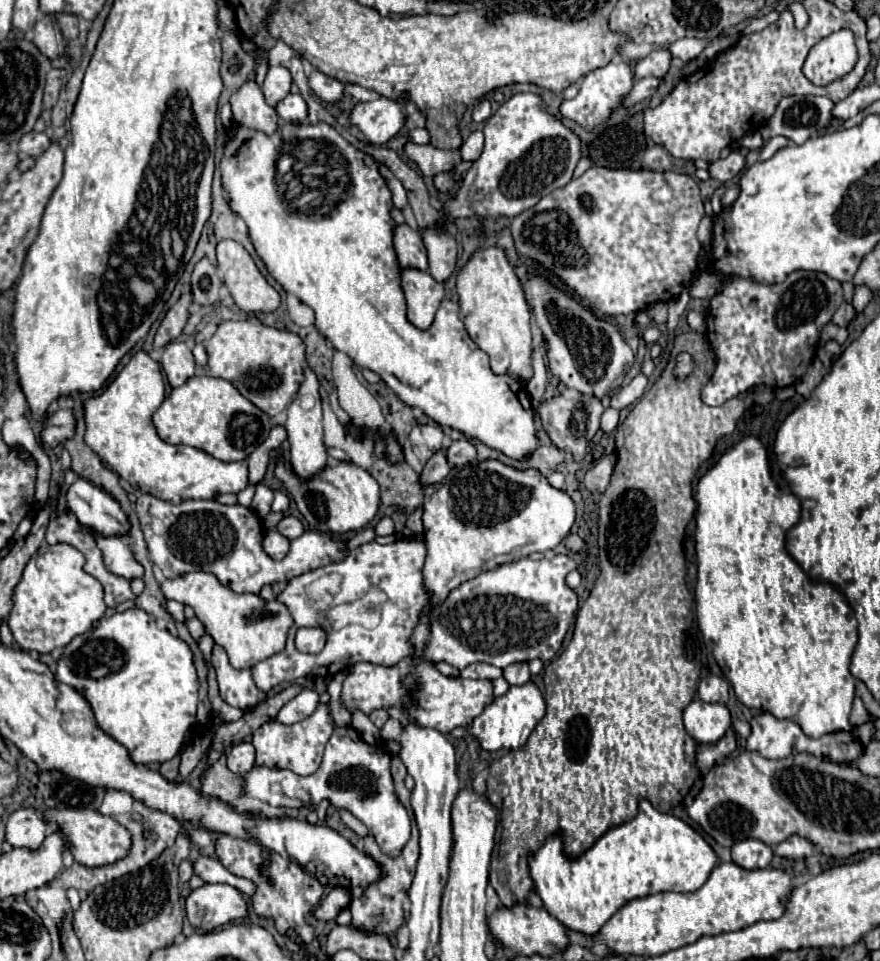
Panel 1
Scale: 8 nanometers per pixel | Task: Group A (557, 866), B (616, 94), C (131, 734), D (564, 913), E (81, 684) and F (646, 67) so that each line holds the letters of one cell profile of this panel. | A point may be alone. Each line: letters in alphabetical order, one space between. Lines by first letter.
A D
B
C E
F

